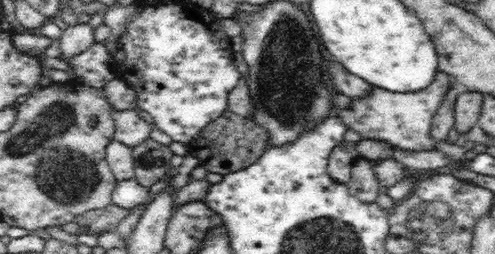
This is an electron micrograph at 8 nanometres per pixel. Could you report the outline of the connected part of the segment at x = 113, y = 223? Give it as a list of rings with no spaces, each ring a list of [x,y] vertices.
[[[111,203],[104,209],[93,209],[76,216],[73,221],[84,234],[100,236],[105,232],[116,232],[126,214],[127,208]]]

